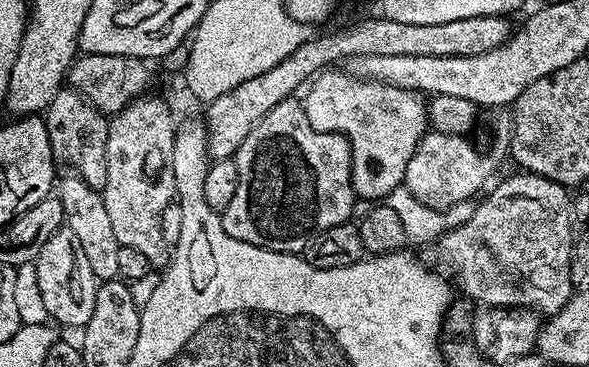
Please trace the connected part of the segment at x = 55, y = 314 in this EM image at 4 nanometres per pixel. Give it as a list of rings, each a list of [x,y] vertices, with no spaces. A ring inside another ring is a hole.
[[[63,226],[57,233],[53,233],[53,237],[49,237],[49,241],[45,241],[45,249],[41,249],[34,265],[37,269],[37,285],[41,289],[48,316],[56,324],[76,329],[85,327],[89,318],[93,317],[99,283],[77,236],[67,226]]]

